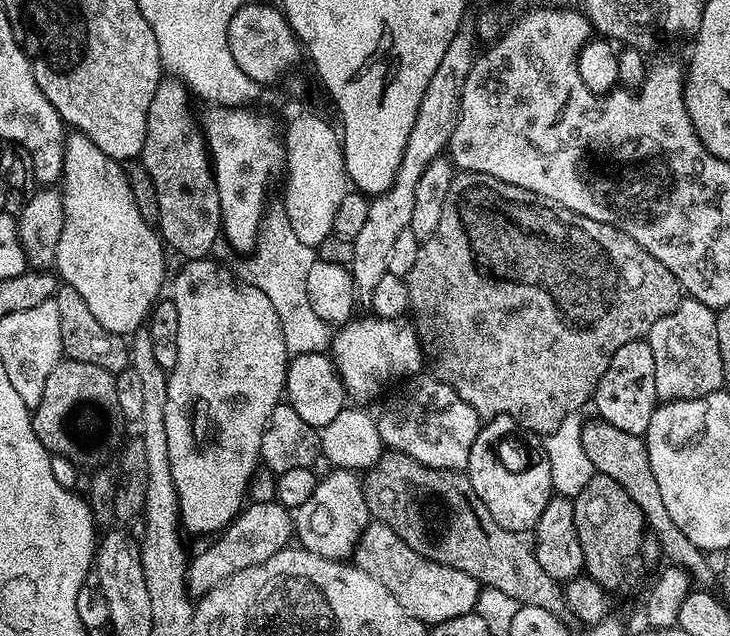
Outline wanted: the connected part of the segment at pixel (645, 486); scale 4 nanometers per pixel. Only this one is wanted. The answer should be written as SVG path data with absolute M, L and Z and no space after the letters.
M592 418L592 421L589 419L583 425L581 442L593 469L601 476L614 478L614 482L618 482L618 486L622 486L622 490L630 494L634 506L642 510L645 525L658 542L661 557L669 565L684 568L697 585L710 585L708 583L712 580L712 568L708 565L709 557L694 542L690 542L690 539L674 524L665 503L662 502L661 491L658 490L657 479L654 478L654 471L650 466L645 437L626 434L626 430L618 430L618 426L610 426L610 422Z

